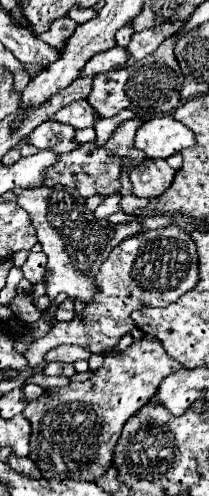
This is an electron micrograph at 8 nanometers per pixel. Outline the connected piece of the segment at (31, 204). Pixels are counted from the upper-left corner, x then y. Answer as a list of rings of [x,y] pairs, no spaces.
[[[22,188],[20,192],[16,192],[16,202],[20,202],[20,208],[30,214],[38,242],[42,244],[42,252],[48,258],[50,276],[46,294],[51,302],[60,292],[66,292],[70,298],[90,302],[98,292],[98,288],[94,286],[94,276],[98,274],[102,262],[124,238],[140,232],[138,220],[130,224],[108,224],[106,220],[96,218],[86,210],[84,198],[74,188]]]

